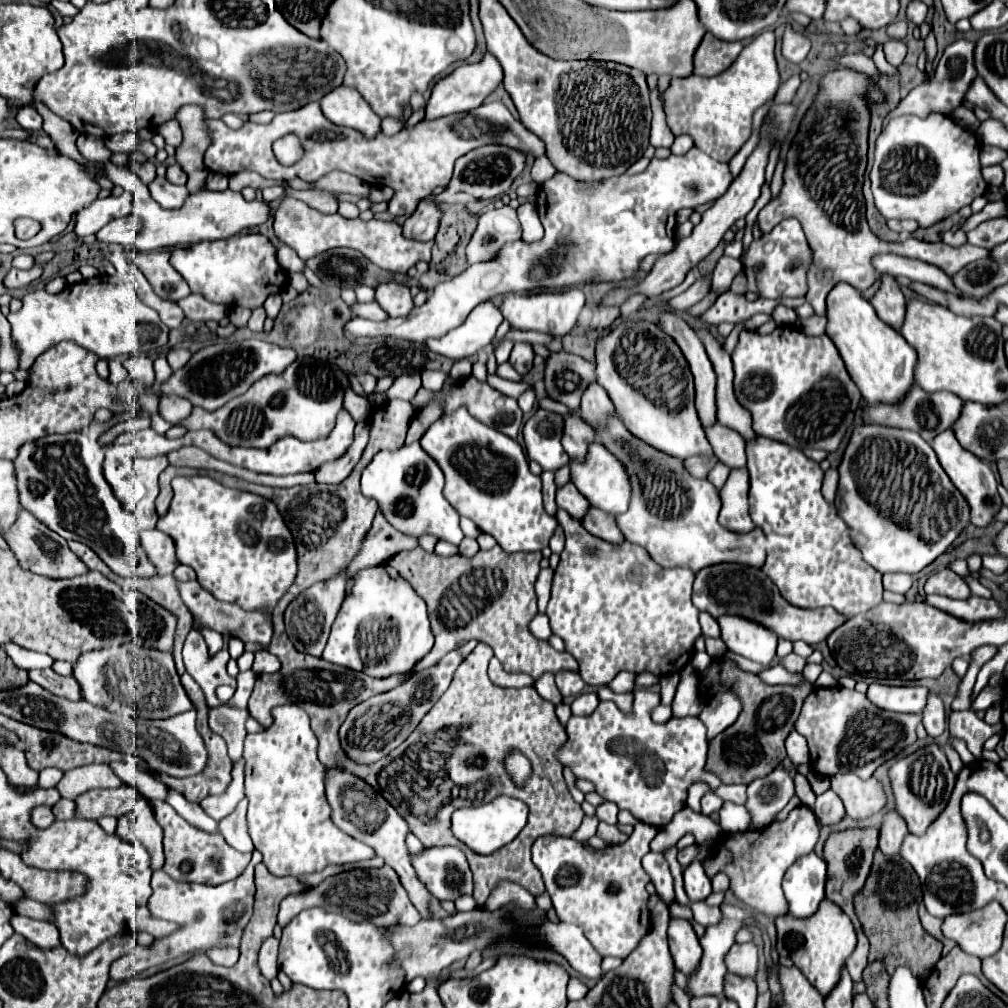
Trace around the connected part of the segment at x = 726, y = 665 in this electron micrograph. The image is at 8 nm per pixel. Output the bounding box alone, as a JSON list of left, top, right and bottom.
[698,658,814,784]

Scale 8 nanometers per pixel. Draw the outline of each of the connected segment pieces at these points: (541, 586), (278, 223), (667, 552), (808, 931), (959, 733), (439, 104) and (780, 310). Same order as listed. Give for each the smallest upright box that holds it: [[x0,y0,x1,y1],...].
[[534,568,554,610],[274,198,434,274],[596,418,766,572],[774,898,856,996],[948,710,1004,758],[426,52,502,120],[772,305,798,326]]

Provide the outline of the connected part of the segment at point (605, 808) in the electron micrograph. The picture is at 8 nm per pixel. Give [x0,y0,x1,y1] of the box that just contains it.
[596,800,618,824]

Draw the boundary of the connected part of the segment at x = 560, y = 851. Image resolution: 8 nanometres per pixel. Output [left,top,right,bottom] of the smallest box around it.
[532,822,656,958]

